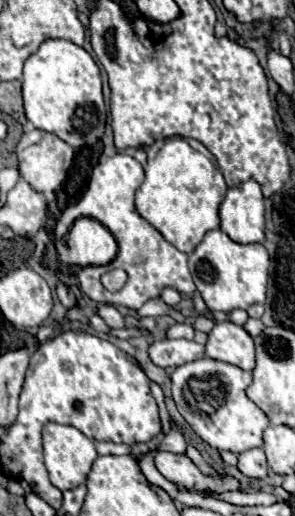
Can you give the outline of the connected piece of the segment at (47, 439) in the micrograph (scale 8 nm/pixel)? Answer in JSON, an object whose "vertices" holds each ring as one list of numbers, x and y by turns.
{"vertices":[[48,423,42,431,42,437,44,437,44,463,46,463,52,485,58,487,60,491,76,489,78,485,82,485,92,469,94,459,98,457,94,441,88,439,76,427,60,425,60,423]]}

